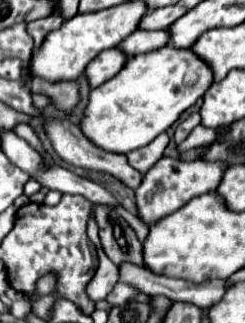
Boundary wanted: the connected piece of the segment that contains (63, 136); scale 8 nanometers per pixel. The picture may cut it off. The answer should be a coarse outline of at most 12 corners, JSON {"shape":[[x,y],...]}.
{"shape":[[44,119],[66,163],[110,173],[138,189],[144,175],[126,155],[100,151],[70,119]]}

